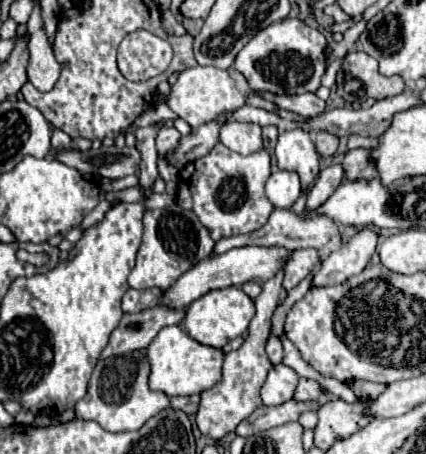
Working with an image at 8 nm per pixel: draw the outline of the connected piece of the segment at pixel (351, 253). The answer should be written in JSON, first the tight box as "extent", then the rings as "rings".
{"extent":[312,229,378,287],"rings":[[[372,229],[358,231],[348,243],[332,251],[322,261],[322,267],[312,277],[312,287],[340,285],[348,277],[362,273],[376,249],[376,243],[378,243],[378,235]]]}

